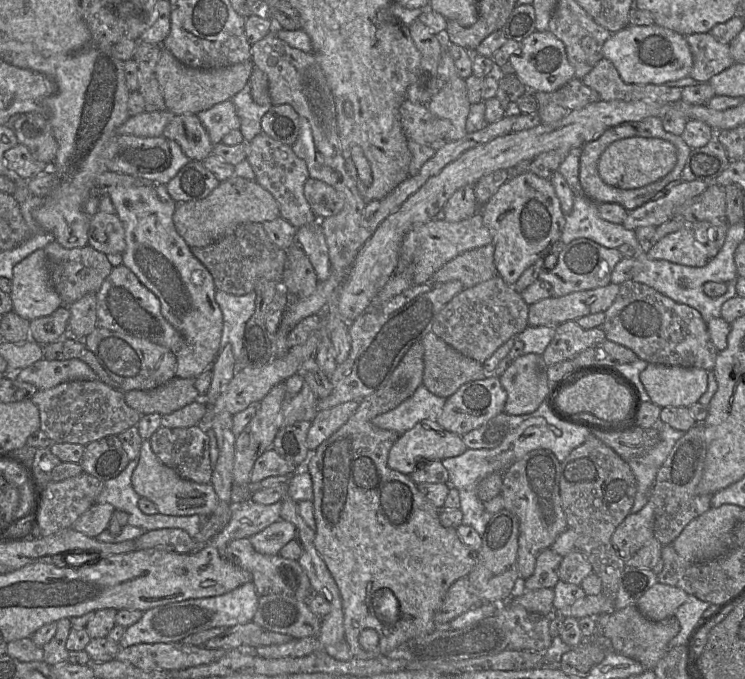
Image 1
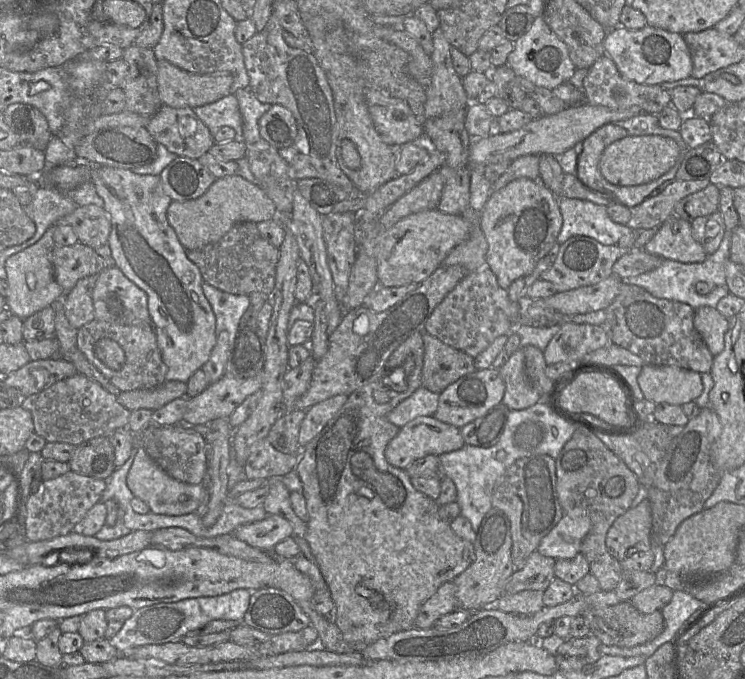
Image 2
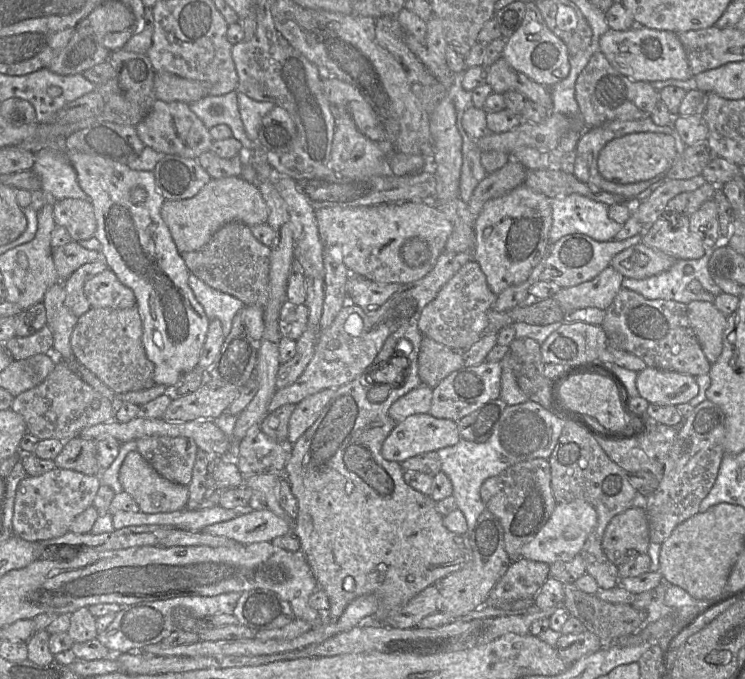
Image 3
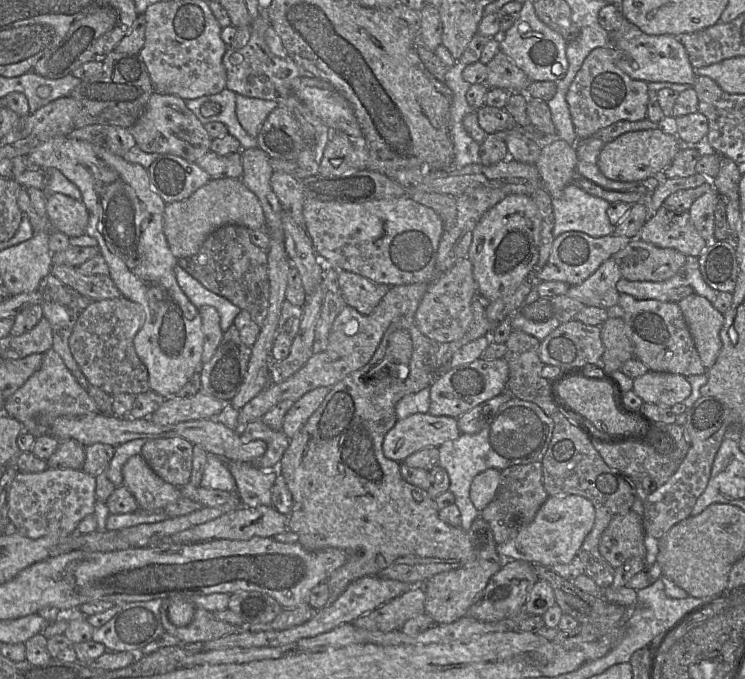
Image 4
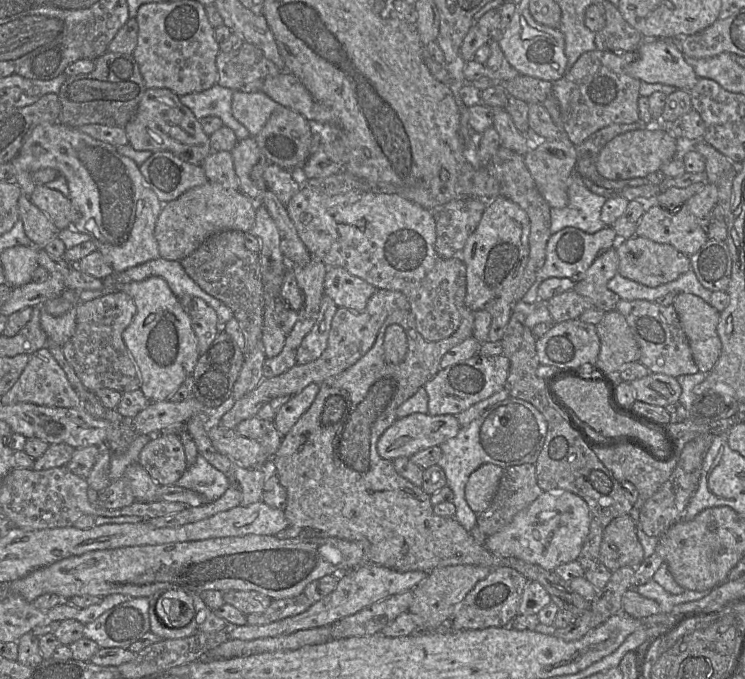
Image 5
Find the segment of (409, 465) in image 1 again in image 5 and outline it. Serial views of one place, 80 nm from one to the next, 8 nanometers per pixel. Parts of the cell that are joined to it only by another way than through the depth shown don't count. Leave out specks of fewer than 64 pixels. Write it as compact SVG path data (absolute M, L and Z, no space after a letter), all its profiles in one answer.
M414 413L396 421L381 435L377 443L379 455L389 461L399 457L410 458L417 452L432 447L440 446L450 438L455 437L461 426L457 416L451 414L430 415L429 413Z

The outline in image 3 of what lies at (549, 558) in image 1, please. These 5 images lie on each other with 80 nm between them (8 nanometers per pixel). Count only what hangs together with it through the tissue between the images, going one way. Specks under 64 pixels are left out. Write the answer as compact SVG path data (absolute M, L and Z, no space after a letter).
M525 558L512 561L507 572L491 590L487 605L499 606L518 599L534 599L550 577L550 565Z

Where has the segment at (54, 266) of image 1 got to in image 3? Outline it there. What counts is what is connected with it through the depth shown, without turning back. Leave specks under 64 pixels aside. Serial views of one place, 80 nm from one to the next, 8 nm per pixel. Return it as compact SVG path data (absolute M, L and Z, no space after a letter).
M75 241L54 248L52 255L60 281L67 280L82 265L101 259L100 252L88 250Z

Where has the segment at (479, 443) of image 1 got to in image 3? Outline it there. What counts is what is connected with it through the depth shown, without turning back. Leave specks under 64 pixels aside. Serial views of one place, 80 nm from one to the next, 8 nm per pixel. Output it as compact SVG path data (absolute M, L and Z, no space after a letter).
M501 398L491 400L457 422L462 439L483 443L495 430L507 404Z

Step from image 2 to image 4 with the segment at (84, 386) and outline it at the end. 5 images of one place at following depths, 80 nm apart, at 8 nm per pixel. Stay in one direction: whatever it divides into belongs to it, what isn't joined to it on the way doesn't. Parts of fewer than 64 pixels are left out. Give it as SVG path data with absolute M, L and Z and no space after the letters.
M52 349L43 354L42 365L14 394L6 398L5 414L22 423L34 435L48 433L48 422L61 416L97 413L94 399L79 384L62 358Z

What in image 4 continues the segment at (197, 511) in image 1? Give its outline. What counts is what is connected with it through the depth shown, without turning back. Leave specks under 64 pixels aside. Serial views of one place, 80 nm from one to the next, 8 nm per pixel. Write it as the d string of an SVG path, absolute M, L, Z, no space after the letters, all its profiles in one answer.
M140 454L126 461L122 476L139 509L145 512L162 511L165 506L182 497L180 488L160 478Z

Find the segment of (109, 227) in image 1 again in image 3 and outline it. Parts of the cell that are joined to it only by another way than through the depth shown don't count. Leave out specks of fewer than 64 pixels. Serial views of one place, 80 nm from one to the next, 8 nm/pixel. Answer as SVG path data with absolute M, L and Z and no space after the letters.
M65 198L52 201L53 217L57 226L67 229L73 241L93 238L96 219L89 200Z

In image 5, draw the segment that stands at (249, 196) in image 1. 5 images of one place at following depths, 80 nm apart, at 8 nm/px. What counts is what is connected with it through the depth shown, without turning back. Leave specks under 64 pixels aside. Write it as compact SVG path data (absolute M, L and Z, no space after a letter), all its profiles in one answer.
M206 182L189 189L180 197L163 204L154 235L159 256L165 260L181 261L194 252L209 236L223 230L250 231L255 223L256 203L240 190L220 183Z

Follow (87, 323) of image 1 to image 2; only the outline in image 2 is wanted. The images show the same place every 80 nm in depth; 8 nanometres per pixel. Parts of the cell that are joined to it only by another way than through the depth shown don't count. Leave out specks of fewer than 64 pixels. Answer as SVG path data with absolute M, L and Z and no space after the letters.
M98 275L80 279L76 285L64 294L64 309L69 323L80 329L95 319L92 291Z

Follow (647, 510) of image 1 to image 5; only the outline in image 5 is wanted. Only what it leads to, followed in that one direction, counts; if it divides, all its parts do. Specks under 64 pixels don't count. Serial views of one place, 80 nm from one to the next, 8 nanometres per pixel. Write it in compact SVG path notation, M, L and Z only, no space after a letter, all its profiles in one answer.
M631 514L616 517L606 526L600 545L600 558L611 572L626 566L636 568L643 562L644 550Z

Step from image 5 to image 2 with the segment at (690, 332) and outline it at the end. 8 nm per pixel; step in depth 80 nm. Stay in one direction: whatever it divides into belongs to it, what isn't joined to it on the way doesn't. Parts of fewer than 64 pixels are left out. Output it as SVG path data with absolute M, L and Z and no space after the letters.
M702 306L696 309L694 327L714 357L724 350L729 321L717 308Z

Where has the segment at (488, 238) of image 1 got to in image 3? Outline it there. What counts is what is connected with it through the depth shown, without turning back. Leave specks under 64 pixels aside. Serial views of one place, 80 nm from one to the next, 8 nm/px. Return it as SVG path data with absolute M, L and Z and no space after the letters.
M429 200L315 210L324 248L337 246L351 274L378 283L408 284L427 275L445 250L453 226Z

